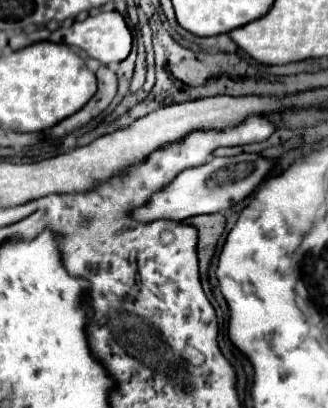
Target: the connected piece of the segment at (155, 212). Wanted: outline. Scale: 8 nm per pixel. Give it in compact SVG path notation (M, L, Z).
M239 154L233 158L209 158L205 164L187 168L173 182L163 186L159 192L155 192L147 204L133 208L131 218L137 222L155 222L155 220L173 220L183 222L185 218L199 216L199 214L215 214L221 210L231 208L235 202L249 196L257 184L265 178L265 174L271 170L271 162L267 158L261 158L259 154Z

